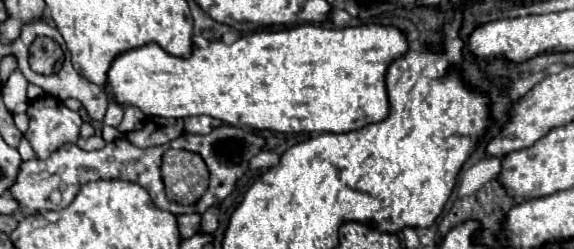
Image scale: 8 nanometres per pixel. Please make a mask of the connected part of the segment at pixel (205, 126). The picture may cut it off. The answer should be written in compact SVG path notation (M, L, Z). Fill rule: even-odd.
M200 115L200 117L186 117L184 121L184 129L186 133L194 133L194 135L204 135L204 133L210 133L214 127L218 127L220 121L214 119L214 117L206 117L206 115Z

